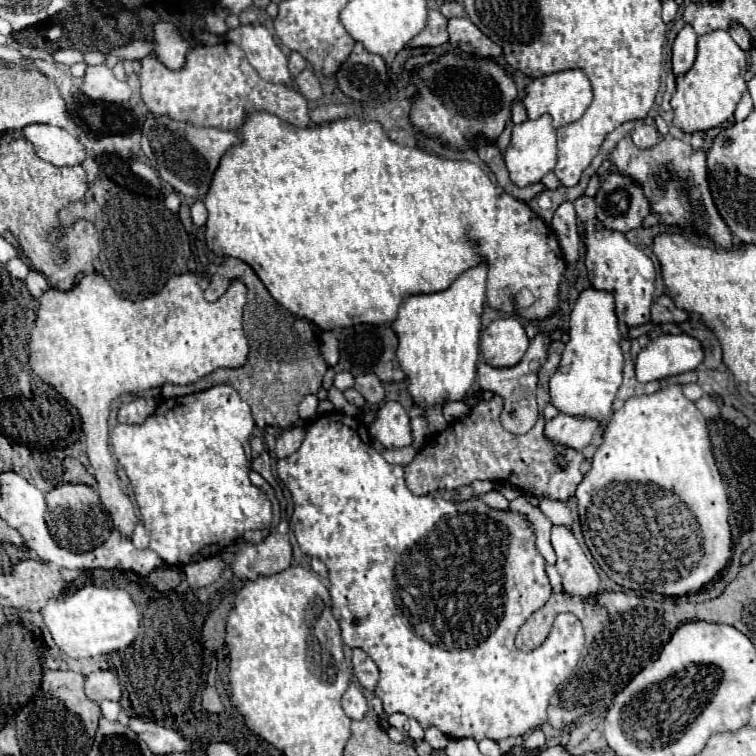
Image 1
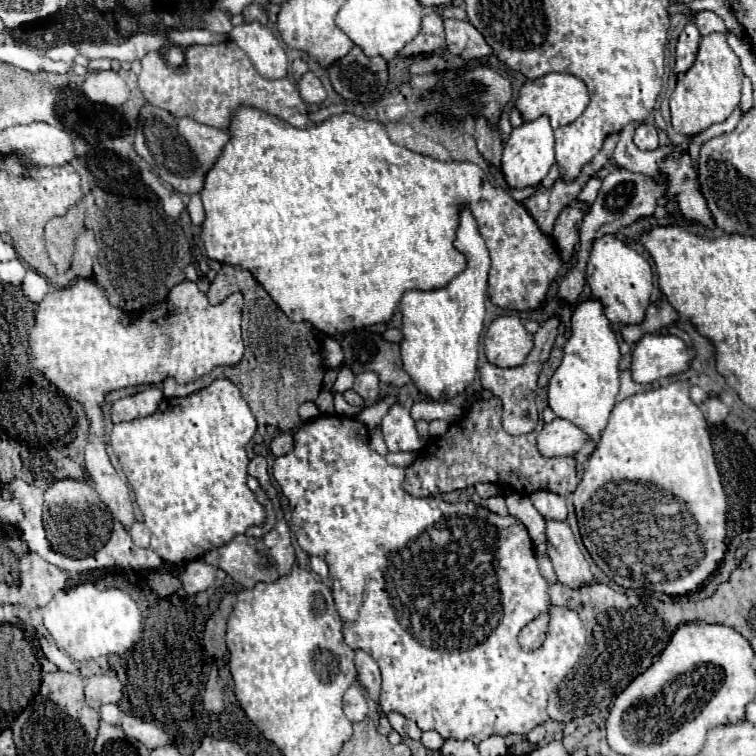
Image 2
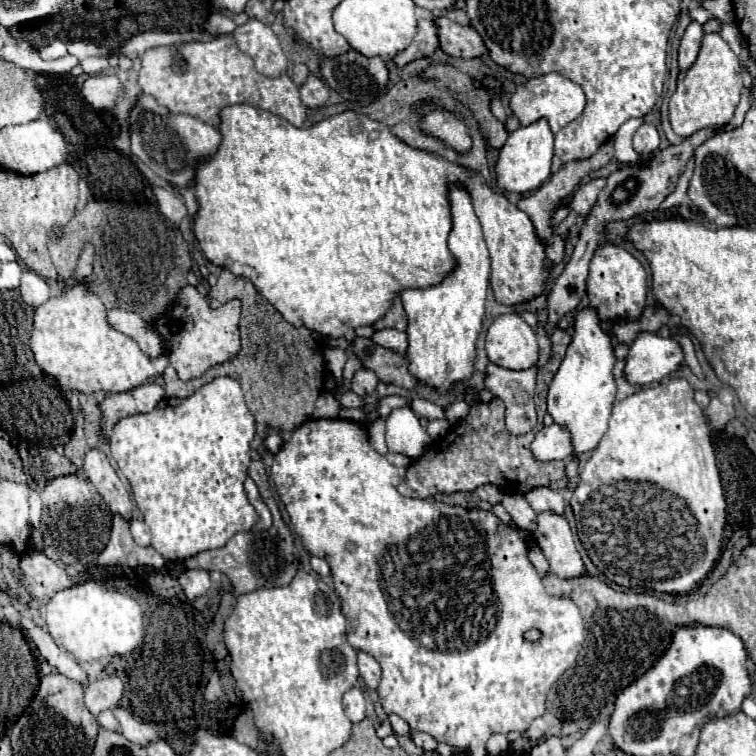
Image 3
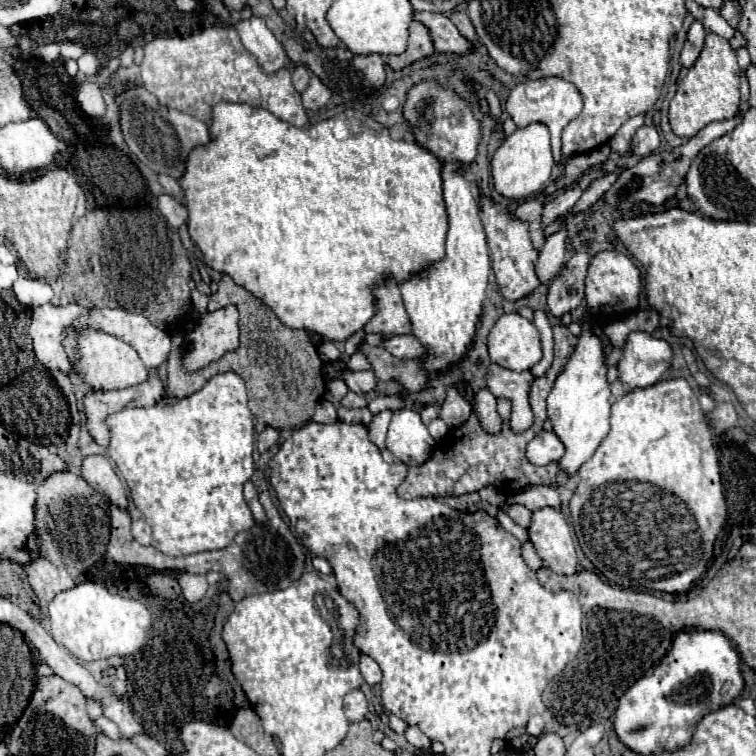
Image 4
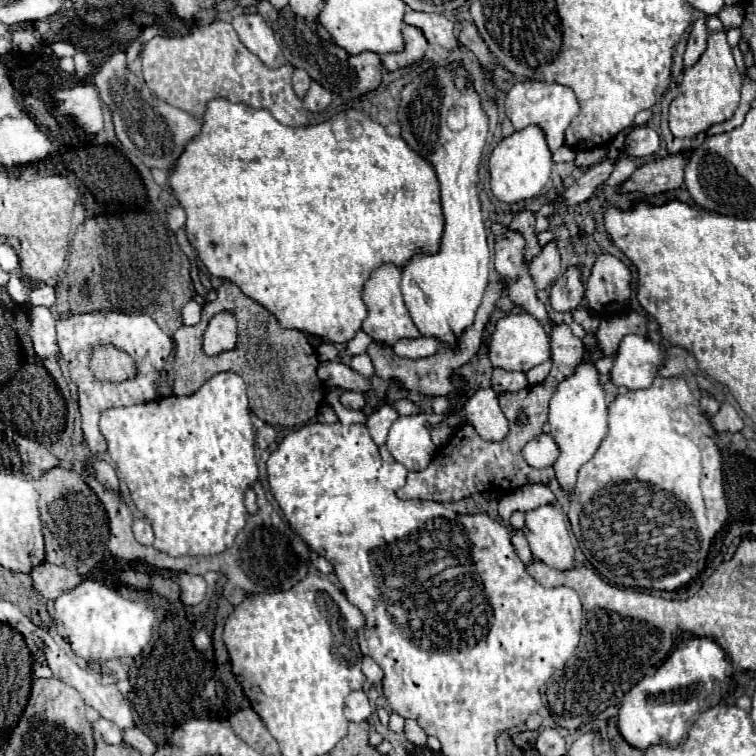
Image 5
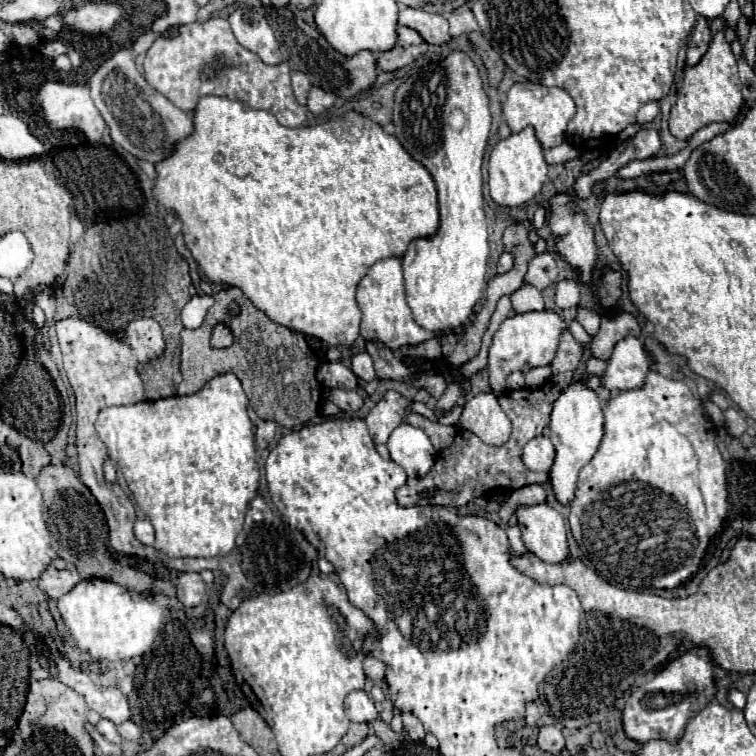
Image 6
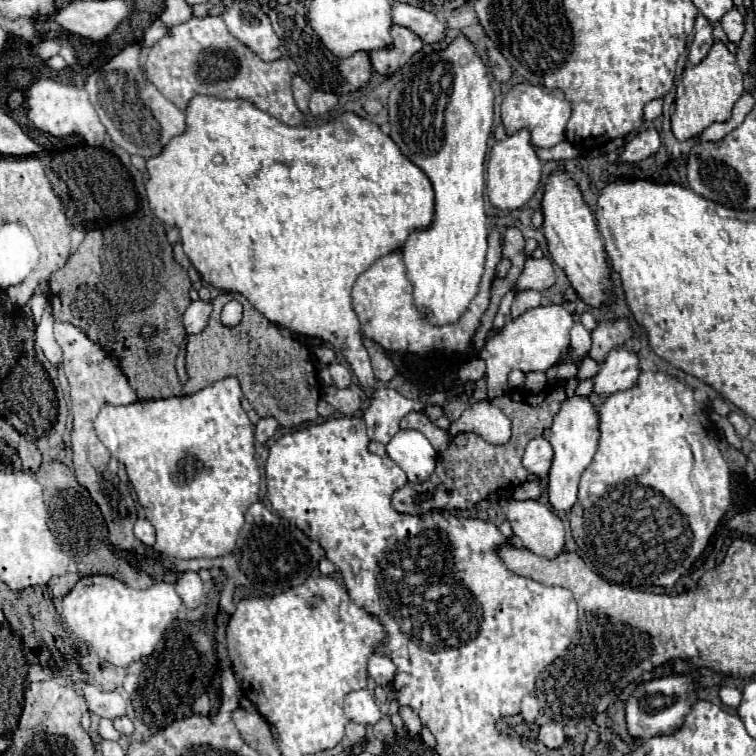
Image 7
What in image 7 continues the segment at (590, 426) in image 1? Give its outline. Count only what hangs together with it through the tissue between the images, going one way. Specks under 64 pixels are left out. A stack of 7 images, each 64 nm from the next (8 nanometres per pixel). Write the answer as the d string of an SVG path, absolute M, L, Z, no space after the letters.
M538 436L538 438L530 440L528 446L526 446L526 452L522 456L522 466L528 472L532 472L540 478L546 478L548 470L550 470L550 464L552 464L552 446L550 446L550 442L544 436Z

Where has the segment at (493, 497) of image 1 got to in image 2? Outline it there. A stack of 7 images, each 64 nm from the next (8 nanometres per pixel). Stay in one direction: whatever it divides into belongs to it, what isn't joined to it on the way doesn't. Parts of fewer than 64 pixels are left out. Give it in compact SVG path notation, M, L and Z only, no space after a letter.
M490 496L486 500L482 500L482 504L490 510L490 512L496 512L500 516L506 516L508 510L506 510L506 502L504 502L504 496Z

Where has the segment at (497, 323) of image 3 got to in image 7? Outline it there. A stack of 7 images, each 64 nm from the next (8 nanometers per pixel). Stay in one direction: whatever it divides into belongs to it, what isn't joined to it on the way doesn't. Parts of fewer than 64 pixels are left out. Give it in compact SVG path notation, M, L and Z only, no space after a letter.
M538 306L522 316L508 320L502 330L486 342L480 352L480 358L486 360L486 380L488 380L488 396L502 396L510 391L508 374L512 370L522 372L546 372L550 366L556 366L562 350L570 344L570 328L574 324L574 316L564 310L564 306Z

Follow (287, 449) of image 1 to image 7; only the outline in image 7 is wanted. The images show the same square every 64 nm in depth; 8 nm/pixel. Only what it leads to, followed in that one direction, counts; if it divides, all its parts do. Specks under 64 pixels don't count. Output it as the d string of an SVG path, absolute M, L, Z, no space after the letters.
M260 418L260 422L256 424L256 440L260 444L266 444L274 436L276 428L278 428L278 422L274 418Z

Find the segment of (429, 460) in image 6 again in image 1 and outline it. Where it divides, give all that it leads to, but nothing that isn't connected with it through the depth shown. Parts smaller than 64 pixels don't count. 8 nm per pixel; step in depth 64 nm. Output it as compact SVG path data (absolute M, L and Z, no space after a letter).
M384 402L376 410L374 422L368 426L374 440L384 448L404 448L412 444L410 418L398 402Z

